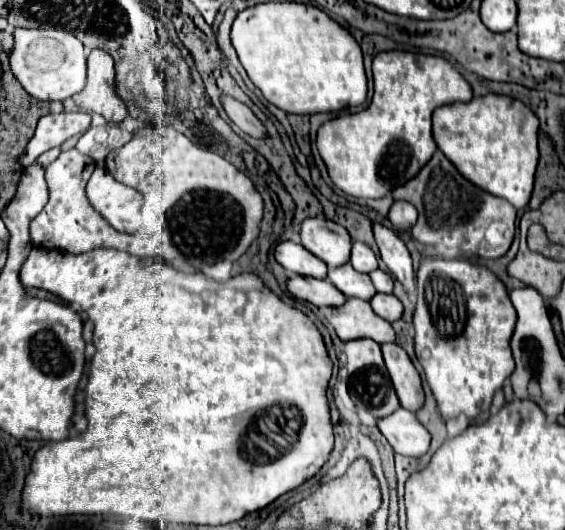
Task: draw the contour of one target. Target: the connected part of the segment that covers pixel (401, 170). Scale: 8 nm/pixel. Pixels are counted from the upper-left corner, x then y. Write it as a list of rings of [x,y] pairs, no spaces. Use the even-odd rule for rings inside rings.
[[[398,50],[380,52],[372,62],[372,76],[374,76],[374,98],[370,106],[362,112],[324,122],[316,136],[316,148],[326,164],[332,184],[344,194],[362,200],[384,198],[394,188],[410,182],[416,176],[416,172],[420,172],[420,168],[424,168],[430,156],[436,152],[430,122],[432,112],[438,106],[450,106],[456,102],[472,100],[472,90],[468,82],[460,76],[456,68],[452,68],[446,60],[438,56],[420,56]]]

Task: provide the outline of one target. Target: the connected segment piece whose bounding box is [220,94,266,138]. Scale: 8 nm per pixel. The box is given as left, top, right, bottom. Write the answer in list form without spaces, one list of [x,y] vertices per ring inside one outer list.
[[[222,94],[222,96],[220,96],[220,102],[222,102],[222,108],[224,108],[224,112],[228,114],[228,118],[230,118],[242,132],[246,132],[246,134],[250,134],[250,136],[254,136],[254,138],[264,138],[264,136],[266,136],[266,130],[264,130],[262,122],[254,116],[254,112],[252,112],[246,104],[234,100],[234,98],[228,96],[228,94]]]

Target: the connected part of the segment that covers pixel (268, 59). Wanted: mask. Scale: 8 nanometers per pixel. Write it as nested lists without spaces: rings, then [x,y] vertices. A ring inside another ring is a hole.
[[[264,2],[242,10],[232,24],[232,46],[252,84],[286,114],[318,114],[358,108],[366,100],[362,50],[348,30],[316,6]]]

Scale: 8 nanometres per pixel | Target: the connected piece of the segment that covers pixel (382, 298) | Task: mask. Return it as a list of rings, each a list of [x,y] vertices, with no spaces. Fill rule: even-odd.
[[[376,294],[370,300],[372,310],[388,322],[394,322],[402,316],[402,302],[394,294]]]

